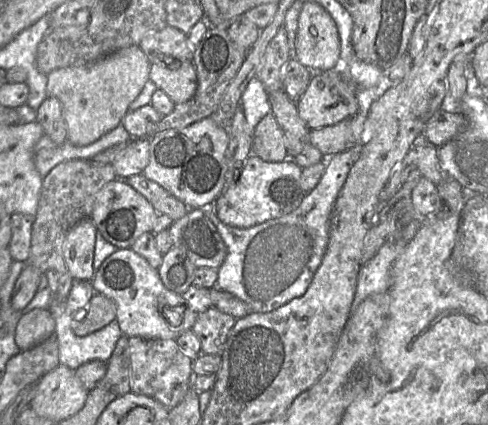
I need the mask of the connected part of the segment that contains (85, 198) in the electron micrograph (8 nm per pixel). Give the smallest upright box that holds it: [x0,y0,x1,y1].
[25,159,117,300]

